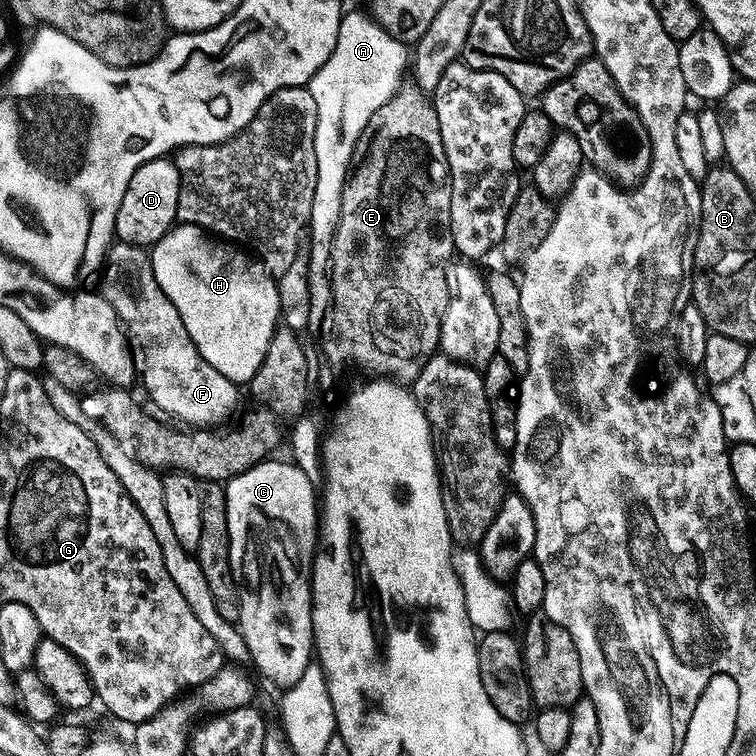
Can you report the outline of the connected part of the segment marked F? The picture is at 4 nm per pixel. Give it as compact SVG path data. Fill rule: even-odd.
M123 242L115 246L116 252L108 256L98 292L127 327L129 324L136 328L140 324L140 336L148 343L144 352L144 388L149 398L162 411L185 420L180 421L185 425L223 425L223 420L236 408L237 385L230 378L218 374L218 370L214 370L214 366L200 356L198 346L194 346L182 322L182 314L178 314L174 302L166 298L154 278L149 253L143 247Z

